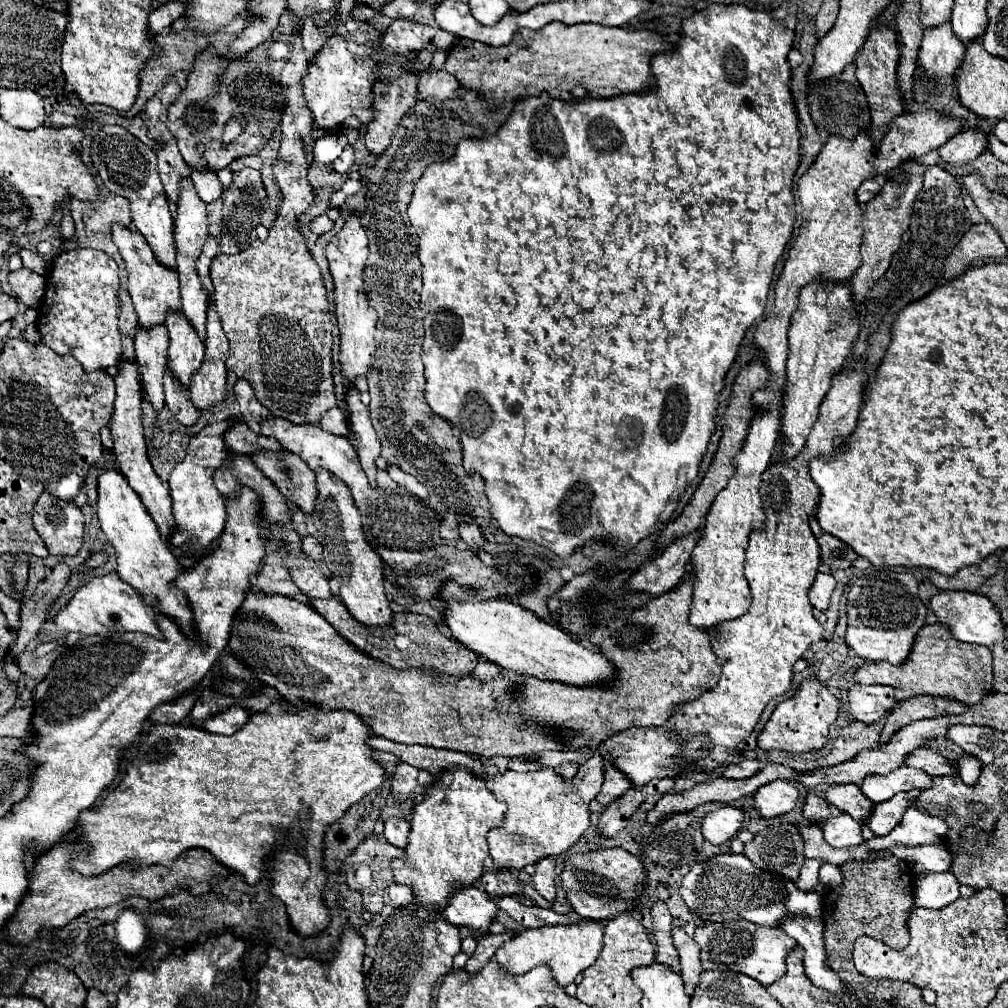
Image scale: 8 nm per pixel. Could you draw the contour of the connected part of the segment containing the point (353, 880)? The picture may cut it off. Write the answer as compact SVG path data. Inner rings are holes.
M368 834L360 846L356 846L354 852L350 852L344 860L344 874L346 874L346 882L350 884L352 890L362 892L362 900L364 900L364 908L372 914L380 914L384 904L382 904L382 896L386 886L392 884L392 866L390 862L394 858L404 858L404 850L398 846L392 846L382 834Z

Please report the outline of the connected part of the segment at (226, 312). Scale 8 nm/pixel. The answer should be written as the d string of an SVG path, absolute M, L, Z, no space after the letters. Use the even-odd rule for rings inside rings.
M300 30L290 34L290 58L282 70L282 86L286 94L286 112L282 118L282 146L274 160L272 172L282 190L280 216L270 228L270 234L264 242L254 240L246 250L224 256L218 254L212 260L210 276L216 288L216 310L222 320L222 328L230 340L230 356L226 368L232 370L238 378L244 378L252 384L252 390L262 406L266 406L274 416L288 418L294 424L318 424L320 416L336 406L334 394L334 376L332 376L332 322L328 314L326 290L320 276L318 264L312 260L306 242L296 228L296 216L308 210L312 202L312 186L306 180L306 170L312 160L312 150L316 140L312 140L312 112L308 112L302 80L308 74L308 56L302 46Z

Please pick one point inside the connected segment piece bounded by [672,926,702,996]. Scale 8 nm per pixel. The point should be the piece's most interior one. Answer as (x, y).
(689, 960)

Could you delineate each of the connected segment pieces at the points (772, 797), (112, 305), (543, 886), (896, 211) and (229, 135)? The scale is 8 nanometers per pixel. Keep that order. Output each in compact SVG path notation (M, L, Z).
M774 780L766 786L760 786L754 792L754 810L760 816L780 816L790 812L796 806L798 800L798 788L794 782L786 780Z
M74 248L54 256L46 276L46 296L36 322L42 334L40 344L52 348L56 354L74 356L84 372L118 366L122 360L122 336L118 332L116 290L118 266L108 254L90 248Z
M544 858L538 860L532 868L532 884L540 896L544 896L548 902L556 900L556 886L554 886L554 860Z
M906 162L902 168L908 170L908 182L902 184L902 186L884 182L884 186L876 194L876 198L866 204L866 212L864 212L864 236L862 236L862 246L860 246L862 266L850 278L850 288L854 292L854 302L864 300L864 296L872 288L872 284L876 284L876 280L880 280L880 276L884 276L884 272L890 266L890 260L892 260L894 252L902 244L902 234L910 226L912 204L914 204L914 198L916 198L918 190L922 188L924 166L920 162Z
M228 120L226 126L224 126L224 136L222 136L224 138L224 144L232 142L240 134L240 130L242 130L242 124L238 120Z

